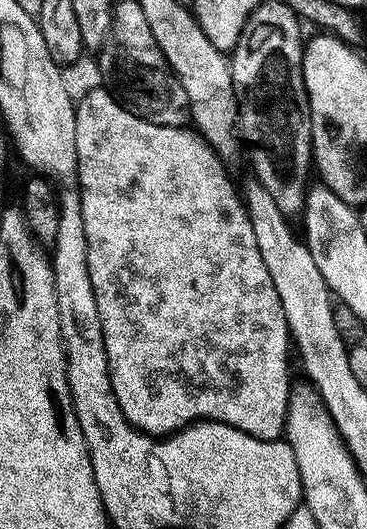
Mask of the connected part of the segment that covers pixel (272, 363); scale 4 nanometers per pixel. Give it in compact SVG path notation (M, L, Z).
M105 88L96 89L84 100L77 102L76 151L84 231L88 235L88 271L92 275L92 291L96 291L96 307L100 307L100 323L104 327L106 354L110 364L109 376L116 391L116 399L120 403L120 411L124 411L131 427L159 439L173 437L175 433L181 433L191 425L204 421L218 421L261 441L283 440L292 392L292 340L288 319L285 318L284 307L272 275L260 255L249 211L239 190L234 190L234 185L222 166L225 165L223 158L219 157L202 138L201 133L193 128L173 129L170 126L148 123L131 113L113 92L106 92Z

